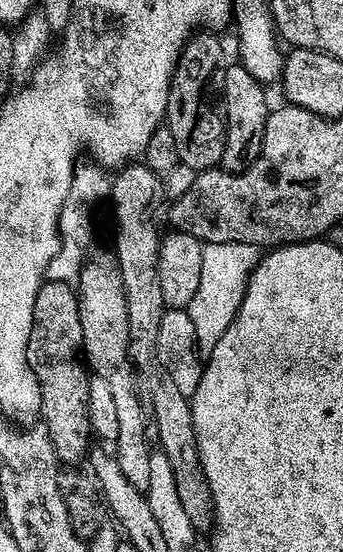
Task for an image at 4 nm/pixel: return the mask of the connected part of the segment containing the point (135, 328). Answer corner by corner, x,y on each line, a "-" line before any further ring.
127,163
117,170
110,187
109,204
114,204
114,250
113,256
122,275
122,285
126,289
128,303
128,331
130,332
130,358
135,370
144,382
144,389
150,392
148,409
152,414
152,429
158,432
161,452
171,464
175,476
176,491
191,520
194,530
209,530
214,520
214,504
202,463
198,458
198,440
192,419
190,398
176,387
168,367
158,354
158,336
160,319
167,311
164,291
160,291
160,271
158,270
158,247
160,232
154,226
154,217
150,214
150,204
157,193
164,189
164,181
153,173
144,163

